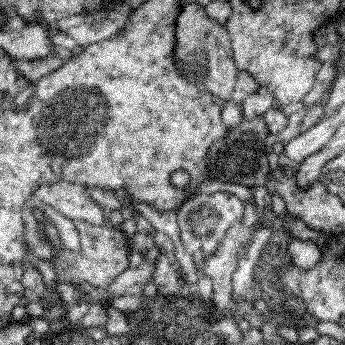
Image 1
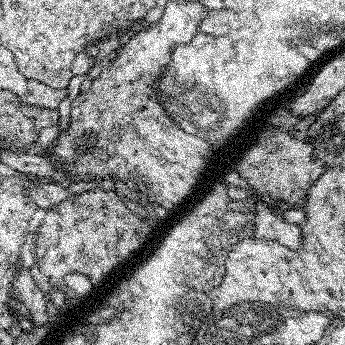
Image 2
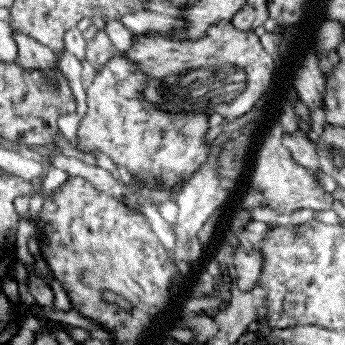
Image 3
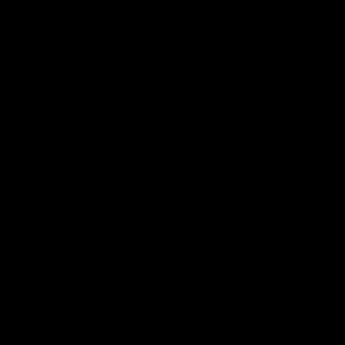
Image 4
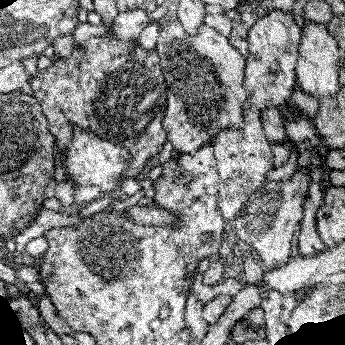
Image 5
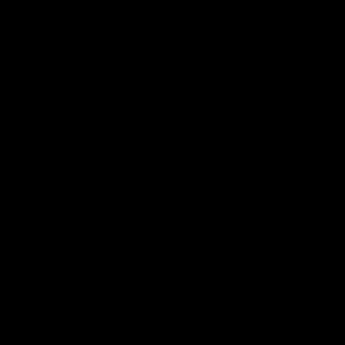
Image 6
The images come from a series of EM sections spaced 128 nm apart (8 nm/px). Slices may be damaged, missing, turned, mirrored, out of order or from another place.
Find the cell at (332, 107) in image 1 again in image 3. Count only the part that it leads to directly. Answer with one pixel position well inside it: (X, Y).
(327, 33)

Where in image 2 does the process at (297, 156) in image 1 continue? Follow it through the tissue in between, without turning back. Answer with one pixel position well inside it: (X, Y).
(328, 83)

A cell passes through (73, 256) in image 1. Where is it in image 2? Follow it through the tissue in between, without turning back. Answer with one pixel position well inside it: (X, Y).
(106, 237)

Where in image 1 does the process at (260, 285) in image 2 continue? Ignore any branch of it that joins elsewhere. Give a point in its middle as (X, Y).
(331, 292)

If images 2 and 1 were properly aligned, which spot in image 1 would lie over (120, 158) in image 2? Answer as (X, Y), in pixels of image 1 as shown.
(110, 143)

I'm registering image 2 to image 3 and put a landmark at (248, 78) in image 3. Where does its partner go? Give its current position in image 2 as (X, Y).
(229, 113)

